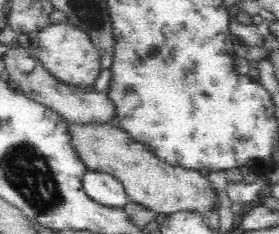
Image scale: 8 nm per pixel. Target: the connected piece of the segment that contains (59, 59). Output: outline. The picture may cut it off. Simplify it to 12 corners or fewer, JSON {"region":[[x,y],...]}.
{"region":[[68,23],[38,31],[37,61],[56,81],[91,91],[101,57]]}

